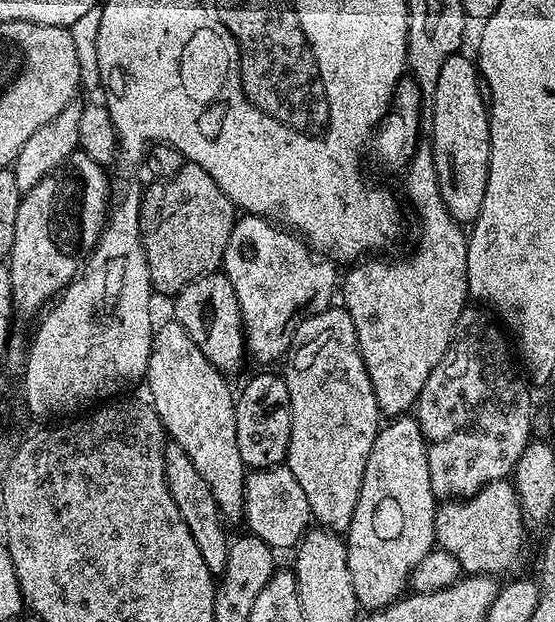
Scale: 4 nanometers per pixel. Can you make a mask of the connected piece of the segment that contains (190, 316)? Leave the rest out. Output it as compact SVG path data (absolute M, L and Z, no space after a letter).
M221 270L209 272L188 282L188 286L184 286L184 290L176 293L172 303L174 303L173 319L188 330L192 342L196 342L196 346L200 346L204 358L208 358L208 362L212 362L212 366L219 372L231 374L230 372L236 371L241 366L242 359L247 359L246 333L242 327L242 307L236 300L236 290L232 290L232 282L228 282L225 272Z

